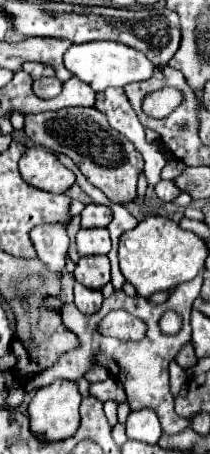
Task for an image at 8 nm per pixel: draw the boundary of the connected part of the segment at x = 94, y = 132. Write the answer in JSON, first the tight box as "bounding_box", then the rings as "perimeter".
{"bounding_box":[24,109,144,205],"perimeter":[[[62,109],[56,113],[26,115],[24,133],[38,145],[68,155],[82,175],[98,187],[112,203],[126,205],[136,197],[136,183],[144,171],[142,153],[122,133],[114,131],[98,109]]]}

